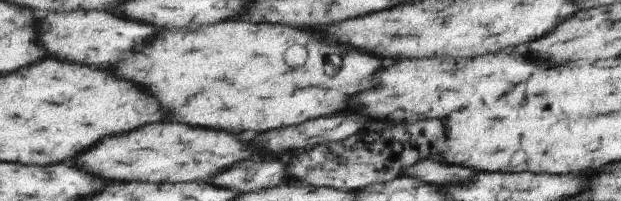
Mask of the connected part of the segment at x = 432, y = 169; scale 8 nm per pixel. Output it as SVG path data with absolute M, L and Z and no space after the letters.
M421 159L419 163L403 169L401 177L415 177L431 185L457 185L459 181L467 181L473 177L471 169L439 163L433 159Z

